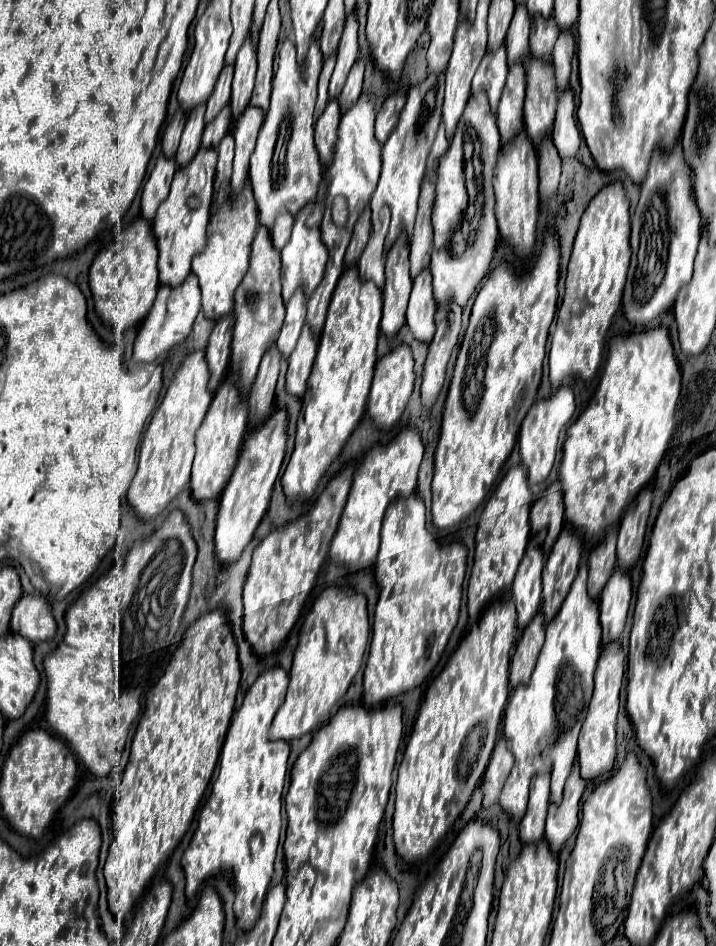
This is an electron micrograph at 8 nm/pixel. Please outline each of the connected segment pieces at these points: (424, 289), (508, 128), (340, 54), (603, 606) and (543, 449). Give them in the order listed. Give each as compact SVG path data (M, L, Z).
M423 269L421 275L413 279L413 291L407 307L407 325L415 335L415 339L431 343L435 335L435 323L433 323L435 311L437 303L433 299L433 289L431 289L431 271Z
M513 65L507 75L507 85L497 111L497 125L503 145L507 145L523 129L523 99L525 99L525 67Z
M351 13L347 17L343 37L341 37L341 43L339 43L339 49L337 49L337 65L335 65L335 71L331 75L329 99L339 97L341 89L345 85L345 79L349 75L349 69L357 61L357 27L359 27L357 25L357 15Z
M615 569L609 583L603 589L599 611L601 611L601 627L603 627L603 645L619 641L627 613L631 603L631 581L625 573Z
M561 387L549 399L541 399L541 401L533 403L533 407L529 409L529 413L521 425L521 433L519 433L519 451L521 451L521 463L527 467L531 485L541 483L549 477L549 471L553 467L555 453L557 453L559 433L573 417L573 411L575 411L575 395L573 395L571 387Z

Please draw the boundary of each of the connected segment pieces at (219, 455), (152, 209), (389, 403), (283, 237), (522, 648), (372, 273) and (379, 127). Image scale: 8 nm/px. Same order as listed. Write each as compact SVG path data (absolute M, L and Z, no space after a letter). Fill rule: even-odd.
M225 377L225 381L221 383L219 391L213 397L213 403L207 411L203 425L197 431L197 441L195 441L197 455L191 473L191 493L197 501L219 499L235 469L245 431L247 431L247 403L243 401L243 397L239 397L239 389L233 385L231 377Z
M165 155L157 157L155 169L151 171L151 175L143 187L143 195L141 195L141 215L149 223L153 223L159 203L169 195L169 187L171 187L175 169L177 169L175 159L167 159Z
M399 345L397 349L393 349L383 359L377 361L375 377L373 377L373 385L371 385L371 393L369 393L369 403L367 403L367 415L373 419L373 423L379 429L391 429L401 419L401 415L407 407L407 401L413 393L413 381L415 381L413 355L407 345Z
M281 211L279 213L279 219L275 221L275 227L271 229L271 239L273 239L273 245L275 245L275 249L283 249L285 247L285 243L289 241L289 237L291 237L291 229L293 229L293 215L291 213L287 213L287 211Z
M539 613L531 621L531 625L527 625L527 631L523 631L523 637L517 643L515 655L511 659L509 685L513 689L525 683L525 679L531 679L531 673L537 665L537 657L543 647L543 641L545 641L545 625L543 625L543 615Z
M383 215L381 231L373 231L371 239L359 259L359 273L363 279L371 279L379 289L385 285L385 257L383 257L383 241L387 235L387 215Z
M391 95L385 99L381 113L377 113L377 121L375 121L375 137L379 139L379 143L385 143L389 133L393 131L393 127L399 121L399 111L403 107L403 99L405 95Z

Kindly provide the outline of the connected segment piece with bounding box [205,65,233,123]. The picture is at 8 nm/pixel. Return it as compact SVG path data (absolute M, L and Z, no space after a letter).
M223 67L221 75L219 75L219 81L207 101L207 113L205 113L205 123L211 123L219 111L223 107L229 105L229 97L231 97L231 79L233 79L233 67Z

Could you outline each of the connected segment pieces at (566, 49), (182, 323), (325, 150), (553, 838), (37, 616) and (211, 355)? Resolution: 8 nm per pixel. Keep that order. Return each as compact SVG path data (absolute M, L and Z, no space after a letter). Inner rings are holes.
M561 31L555 51L553 51L553 69L557 79L557 95L561 95L569 87L569 75L571 75L571 61L575 55L575 39L569 31Z
M193 273L179 287L163 287L161 285L153 309L149 311L147 319L139 327L139 333L135 339L135 349L133 349L133 361L135 363L151 363L159 355L167 353L171 347L185 341L187 335L191 333L191 327L193 327L193 321L195 321L199 309L201 309L201 289L199 289L197 277Z
M329 101L325 113L319 117L317 125L315 125L315 145L321 157L321 163L327 165L331 163L331 155L335 149L335 141L337 141L337 127L339 127L339 103L337 101Z
M575 765L563 793L561 805L549 805L545 839L553 853L559 853L565 841L573 835L579 825L579 801L585 791L585 781L579 775L579 767Z
M39 593L23 595L15 605L11 629L31 643L51 639L57 631L57 623L51 615L51 605Z
M233 313L221 317L215 323L215 329L209 337L209 345L207 345L207 365L209 365L209 389L215 391L221 383L221 379L227 373L229 367L229 353L231 353L231 331L233 331Z

